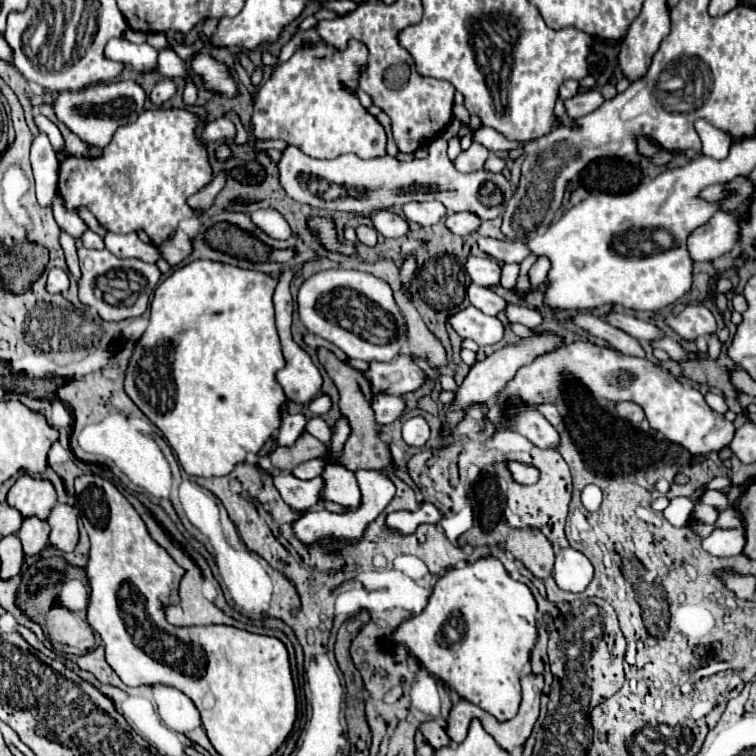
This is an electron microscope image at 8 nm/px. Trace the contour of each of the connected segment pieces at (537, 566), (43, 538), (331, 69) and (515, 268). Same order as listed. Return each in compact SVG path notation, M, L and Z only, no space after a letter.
M508 528L504 540L500 542L516 560L520 560L536 578L544 580L552 574L554 552L548 538L536 528Z
M38 518L24 520L22 528L16 534L22 542L24 556L40 554L42 548L46 548L46 544L48 544L48 534L50 534L50 526L46 520L38 520Z
M324 40L302 44L258 90L252 114L256 138L284 140L312 158L336 158L342 154L356 154L358 158L386 156L386 132L356 96L366 62L368 48L358 40L350 40L344 50Z
M504 264L502 266L502 274L500 274L500 284L510 290L518 280L518 272L520 272L518 264Z

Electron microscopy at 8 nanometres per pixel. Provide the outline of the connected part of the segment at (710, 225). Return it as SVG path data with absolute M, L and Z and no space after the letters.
M716 212L706 224L688 234L688 254L692 260L714 260L730 252L738 242L738 214L740 212Z

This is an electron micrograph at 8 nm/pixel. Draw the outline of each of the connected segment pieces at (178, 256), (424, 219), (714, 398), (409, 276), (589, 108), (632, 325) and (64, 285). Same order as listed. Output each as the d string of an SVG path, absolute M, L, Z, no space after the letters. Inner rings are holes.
M176 230L174 236L160 246L160 252L162 252L162 258L170 264L170 266L176 266L180 262L184 262L194 250L194 242L192 238L184 232L184 230Z
M408 202L402 206L402 212L408 220L418 222L420 226L432 226L446 214L446 208L438 202Z
M708 392L704 398L706 398L706 404L708 404L714 412L718 412L718 414L726 414L728 406L726 406L726 402L724 402L724 398L722 398L720 394L712 394L712 392Z
M414 254L406 256L404 262L402 262L402 266L400 266L400 280L402 280L402 288L404 288L404 292L406 292L408 298L412 298L412 296L410 296L410 284L412 284L412 280L414 280L416 270L418 270L418 260L416 260L416 256L414 256Z
M586 90L582 94L576 94L574 98L564 100L566 114L570 118L582 118L582 116L594 112L602 102L604 102L604 98L602 98L602 94L598 90Z
M610 312L610 314L606 316L606 320L608 320L612 326L616 326L616 328L628 332L630 336L634 336L634 338L640 340L640 342L654 342L654 340L658 340L658 338L664 336L664 332L662 332L656 324L644 322L644 320L640 320L640 318L628 316L628 314Z
M52 268L48 274L48 292L50 294L62 294L64 290L68 290L68 286L70 286L68 274L58 270L58 268Z

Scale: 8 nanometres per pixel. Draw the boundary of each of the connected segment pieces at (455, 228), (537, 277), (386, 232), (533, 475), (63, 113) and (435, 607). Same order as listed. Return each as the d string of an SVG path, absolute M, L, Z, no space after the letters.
M456 212L456 214L450 214L446 218L446 226L450 232L458 234L458 236L468 236L472 232L478 230L480 226L480 218L474 214L474 212Z
M540 256L538 262L528 270L528 280L530 280L530 290L528 292L534 292L544 284L548 270L550 270L550 262L544 256Z
M372 212L370 222L376 228L376 232L386 238L400 238L408 232L406 220L392 212Z
M506 460L506 468L512 474L514 482L518 484L536 484L540 480L540 470L536 466L530 466L518 460Z
M128 80L128 82L110 82L110 84L96 84L88 86L78 92L60 92L54 102L54 110L60 122L64 122L76 136L80 136L84 142L104 148L110 142L110 136L114 134L114 128L120 128L128 122L134 122L146 102L146 92L140 84Z
M488 556L480 558L464 568L452 568L436 582L428 606L422 614L404 620L392 634L380 638L380 646L388 654L394 654L394 646L404 646L410 656L434 678L442 680L450 690L454 690L460 698L480 706L484 712L492 714L498 722L506 722L516 716L522 692L520 692L520 678L530 662L530 654L538 640L538 626L536 626L536 600L530 588L522 582L516 582L508 576L506 568L500 560Z

